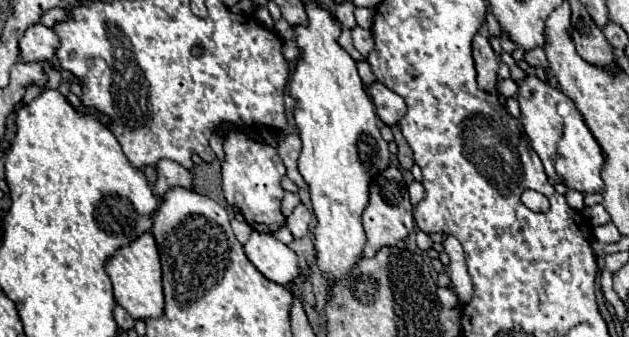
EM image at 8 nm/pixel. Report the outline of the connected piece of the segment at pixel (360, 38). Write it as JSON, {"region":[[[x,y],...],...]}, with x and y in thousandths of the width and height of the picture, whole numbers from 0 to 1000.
{"region":[[[566,77],[560,89],[560,119],[563,119],[563,142],[582,172],[591,148],[595,148],[595,119],[591,119],[591,95],[579,89],[572,77]]]}

